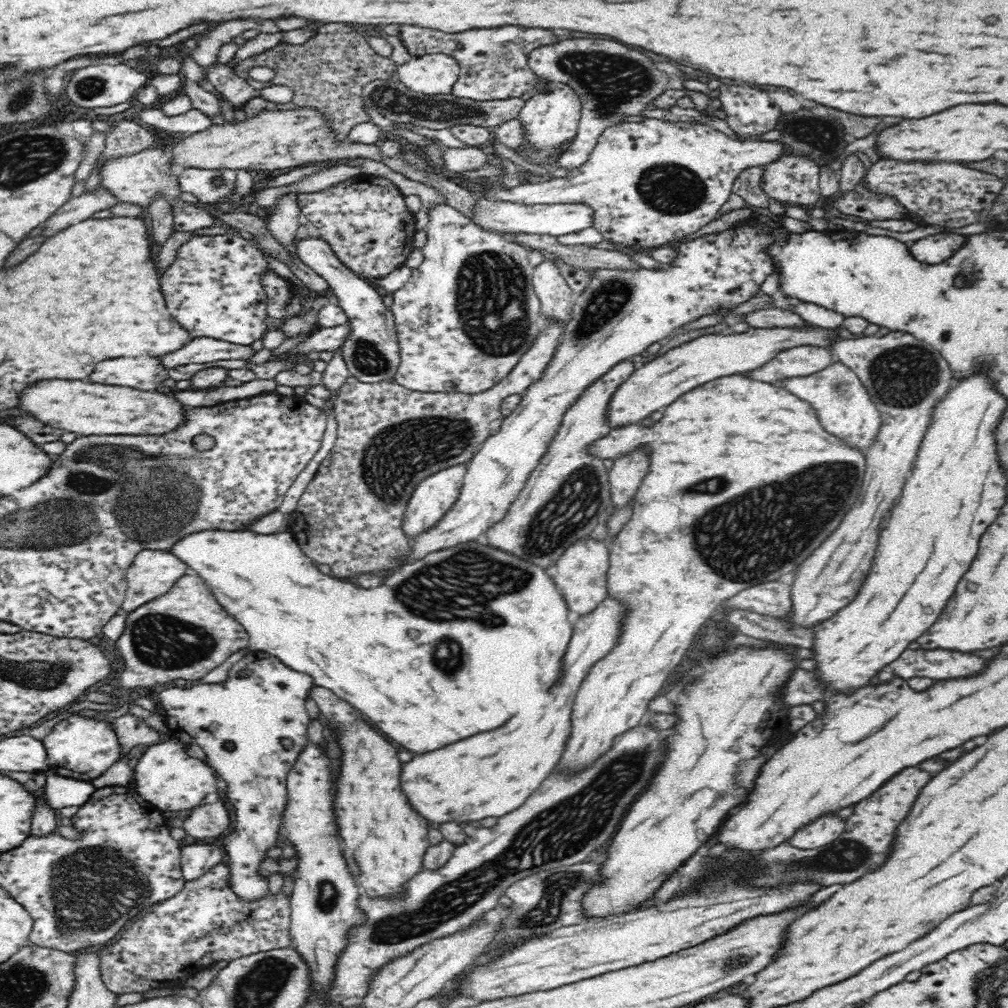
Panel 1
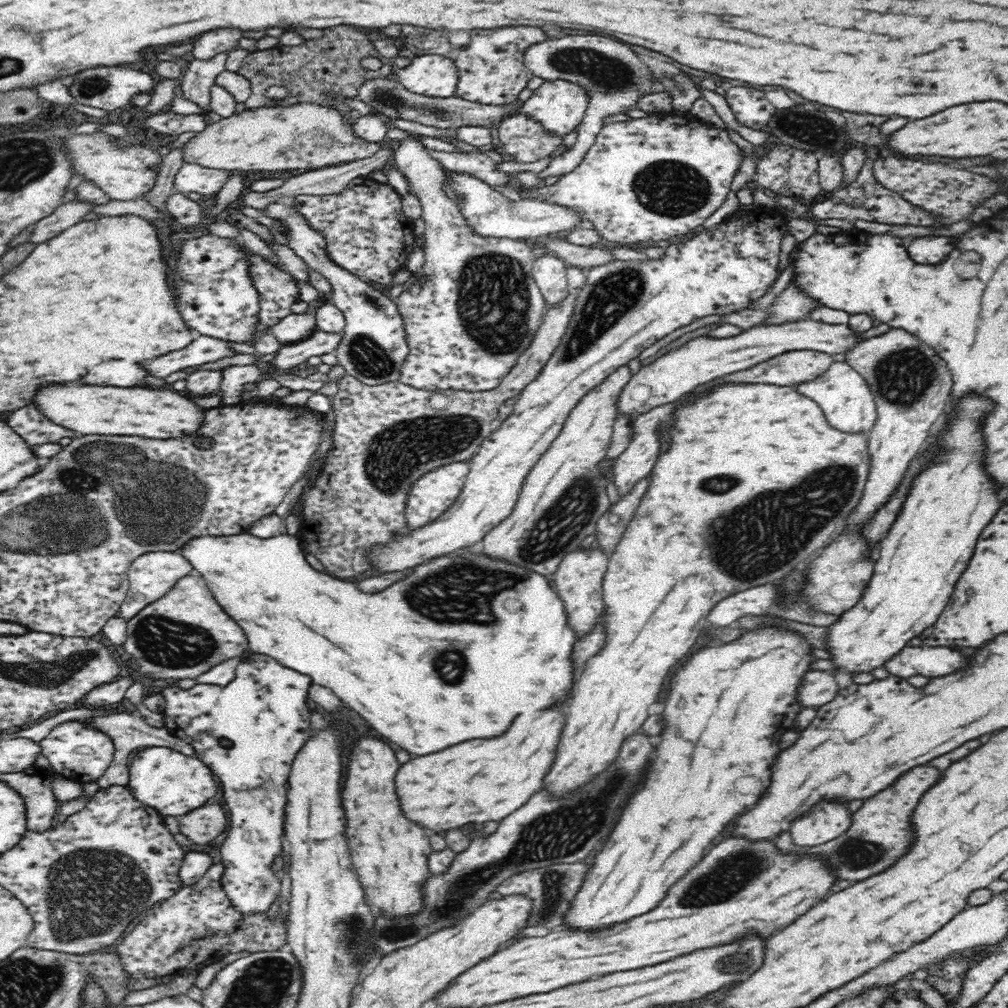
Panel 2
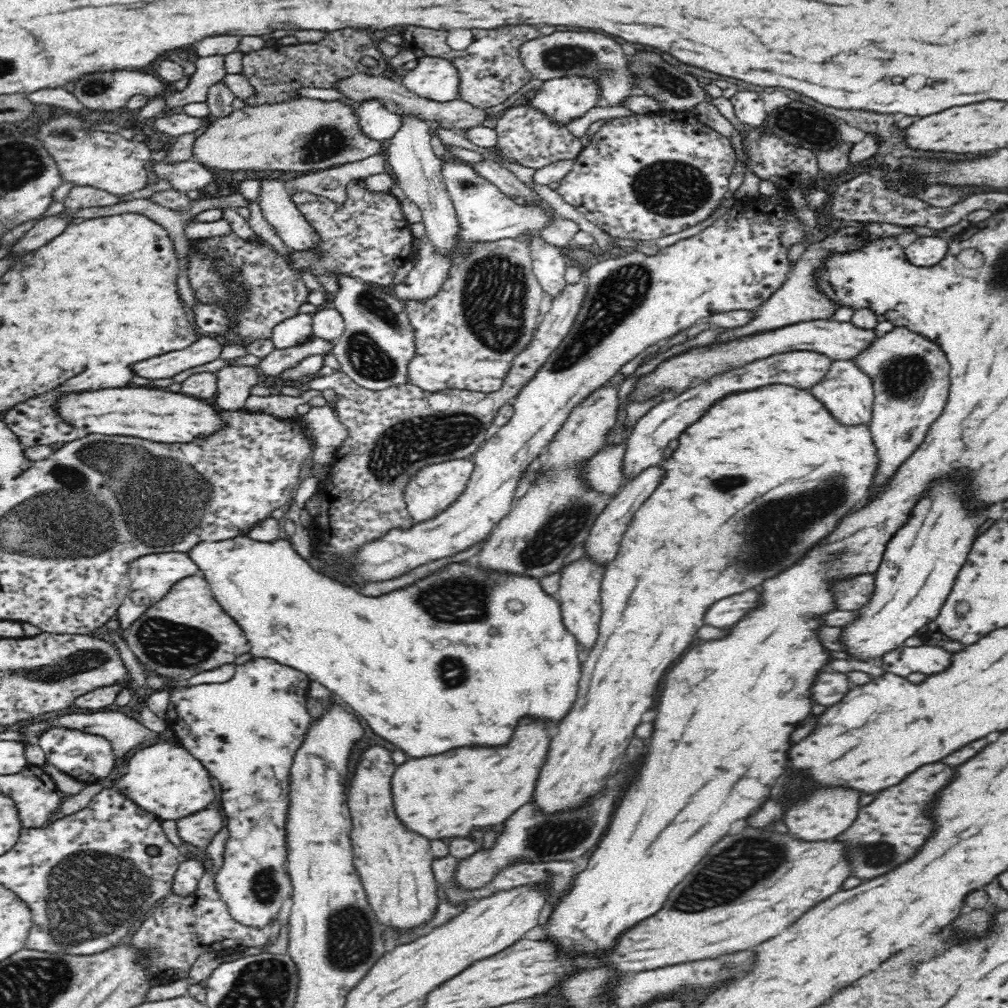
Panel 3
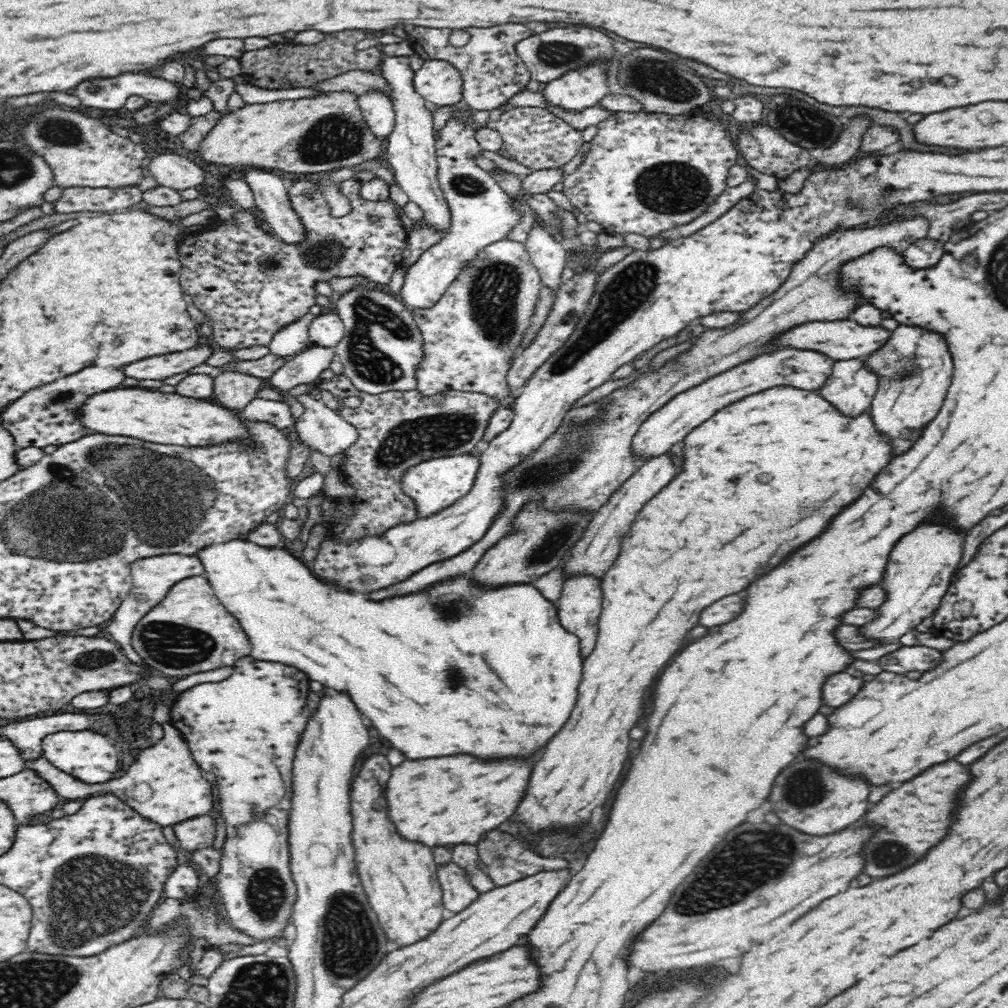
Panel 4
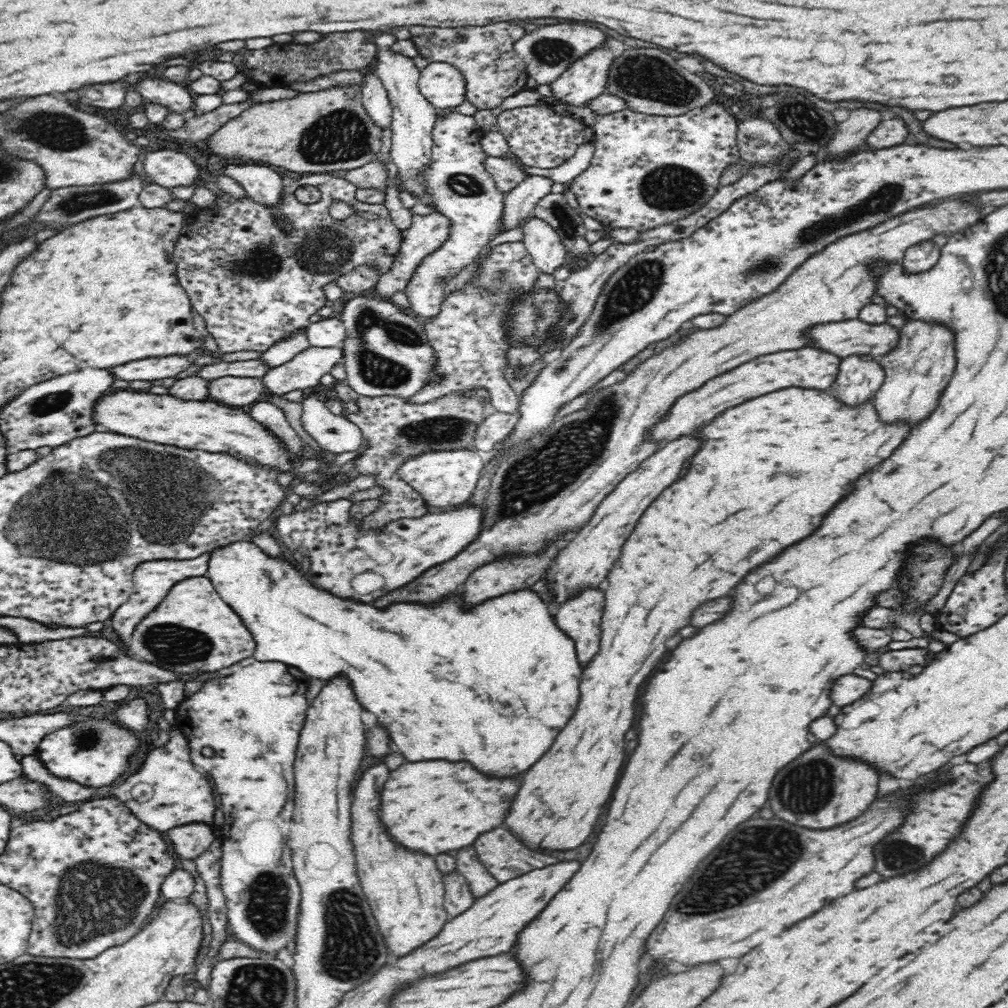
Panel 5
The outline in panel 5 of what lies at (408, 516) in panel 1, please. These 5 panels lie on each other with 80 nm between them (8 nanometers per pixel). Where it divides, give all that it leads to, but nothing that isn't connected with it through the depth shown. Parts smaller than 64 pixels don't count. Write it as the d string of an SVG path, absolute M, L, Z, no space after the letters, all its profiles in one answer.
M473 448L430 451L409 458L397 471L400 478L410 485L425 500L425 507L444 511L462 505L473 495L485 467L478 450Z

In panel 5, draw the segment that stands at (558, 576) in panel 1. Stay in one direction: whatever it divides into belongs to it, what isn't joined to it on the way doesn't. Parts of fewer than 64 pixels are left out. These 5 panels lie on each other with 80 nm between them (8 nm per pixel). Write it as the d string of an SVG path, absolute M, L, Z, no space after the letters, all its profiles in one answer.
M586 586L553 609L558 628L574 640L582 667L598 654L604 606L604 591L596 586Z

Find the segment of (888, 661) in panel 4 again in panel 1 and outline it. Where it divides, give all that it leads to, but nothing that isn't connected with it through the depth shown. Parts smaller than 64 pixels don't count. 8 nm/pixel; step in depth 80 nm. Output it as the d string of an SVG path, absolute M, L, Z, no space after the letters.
M906 650L896 662L890 664L894 674L902 678L966 678L970 674L980 674L986 662L974 654L960 654L954 650Z

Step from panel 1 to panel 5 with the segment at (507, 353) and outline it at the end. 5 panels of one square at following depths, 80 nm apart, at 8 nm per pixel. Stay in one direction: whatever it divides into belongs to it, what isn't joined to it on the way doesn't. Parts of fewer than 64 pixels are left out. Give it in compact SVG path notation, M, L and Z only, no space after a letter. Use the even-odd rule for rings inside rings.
M387 32L382 33L374 41L377 46L376 74L383 82L393 108L389 158L398 168L396 180L400 184L400 189L408 191L422 204L430 207L432 213L440 213L435 202L429 196L429 192L427 192L427 180L423 175L433 157L432 131L437 121L436 114L438 110L420 93L418 88L420 70L414 65L412 59L390 50L390 46L397 41L398 37L398 33L390 34L390 32ZM506 242L491 248L488 257L479 258L476 275L466 281L460 290L456 290L446 296L440 306L440 312L434 318L418 317L419 322L424 327L426 338L430 343L430 348L436 353L436 363L431 371L432 376L428 382L410 397L410 402L424 404L434 398L440 398L448 393L468 392L484 388L487 390L490 402L500 412L510 414L517 413L520 397L510 387L506 380L506 372L510 367L507 365L508 334L506 334L506 316L513 316L514 307L520 306L520 302L534 292L534 283L538 280L541 272L534 265L530 254L527 252L523 242Z

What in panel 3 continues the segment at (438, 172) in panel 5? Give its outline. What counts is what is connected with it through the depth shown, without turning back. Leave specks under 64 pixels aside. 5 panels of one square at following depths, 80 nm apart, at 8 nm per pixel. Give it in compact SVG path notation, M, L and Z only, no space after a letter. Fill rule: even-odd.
M443 163L441 173L459 220L459 228L462 229L462 245L479 241L493 242L502 238L521 240L521 235L532 238L556 219L557 214L546 205L535 202L517 204L494 186L494 183L476 175L474 169L466 163ZM425 238L415 240L414 250L420 255L420 262L403 281L394 286L394 298L398 301L426 301L434 297L442 282L448 278L451 265L447 258L439 256L433 245Z

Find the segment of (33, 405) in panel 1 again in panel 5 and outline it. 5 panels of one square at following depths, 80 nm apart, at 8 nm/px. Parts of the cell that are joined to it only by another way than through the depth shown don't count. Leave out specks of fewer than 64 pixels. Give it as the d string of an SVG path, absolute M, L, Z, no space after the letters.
M120 390L116 394L102 396L94 406L94 422L110 432L140 438L146 442L177 446L188 450L227 452L246 462L275 466L279 473L290 468L290 453L284 441L262 423L258 423L242 411L214 400L186 402L170 394L146 394Z

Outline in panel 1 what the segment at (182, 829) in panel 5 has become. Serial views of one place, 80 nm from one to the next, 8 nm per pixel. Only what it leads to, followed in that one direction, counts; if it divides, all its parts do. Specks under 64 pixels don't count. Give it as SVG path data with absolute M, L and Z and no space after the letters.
M216 800L214 804L194 808L194 812L180 821L179 825L185 828L188 836L206 841L207 838L229 832L230 816L224 802Z

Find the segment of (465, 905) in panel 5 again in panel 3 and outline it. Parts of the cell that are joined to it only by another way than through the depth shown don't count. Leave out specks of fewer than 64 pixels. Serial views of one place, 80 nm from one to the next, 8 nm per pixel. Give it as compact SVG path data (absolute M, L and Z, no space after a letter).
M450 852L446 856L442 856L442 858L434 858L432 860L432 872L437 880L437 884L441 886L443 894L447 896L450 902L466 902L466 900L471 900L472 898L477 900L488 897L493 893L493 890L490 888L481 888L468 893L468 891L462 891L460 887L456 887L456 883L454 883L456 864L458 864L458 859L452 856Z

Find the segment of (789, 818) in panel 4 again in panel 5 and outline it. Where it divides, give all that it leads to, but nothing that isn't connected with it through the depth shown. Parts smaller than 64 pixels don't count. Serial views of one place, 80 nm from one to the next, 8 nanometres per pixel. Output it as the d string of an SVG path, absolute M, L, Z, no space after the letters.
M814 746L776 774L768 804L780 820L810 830L828 830L846 825L870 808L878 792L878 774L872 765L840 760L824 746Z

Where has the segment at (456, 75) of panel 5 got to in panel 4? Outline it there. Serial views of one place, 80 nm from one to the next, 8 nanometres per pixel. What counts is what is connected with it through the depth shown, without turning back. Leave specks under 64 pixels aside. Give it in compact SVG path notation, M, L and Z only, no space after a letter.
M424 60L422 66L414 72L412 85L425 101L436 106L452 106L461 103L462 98L462 75L450 62L444 60Z

